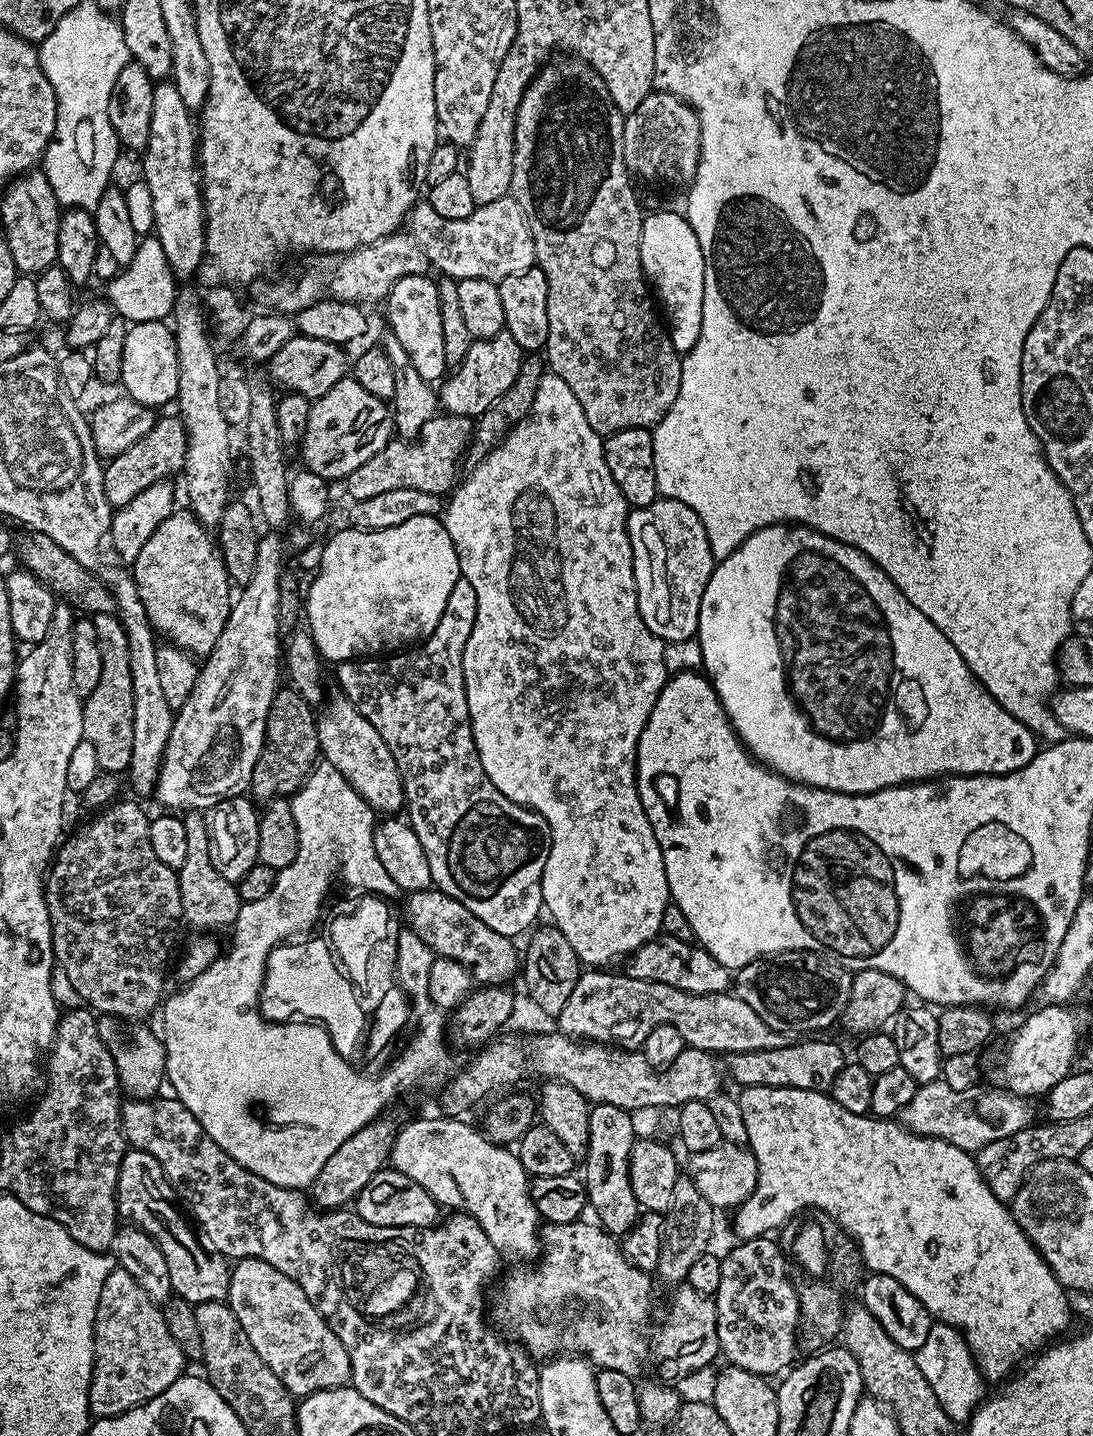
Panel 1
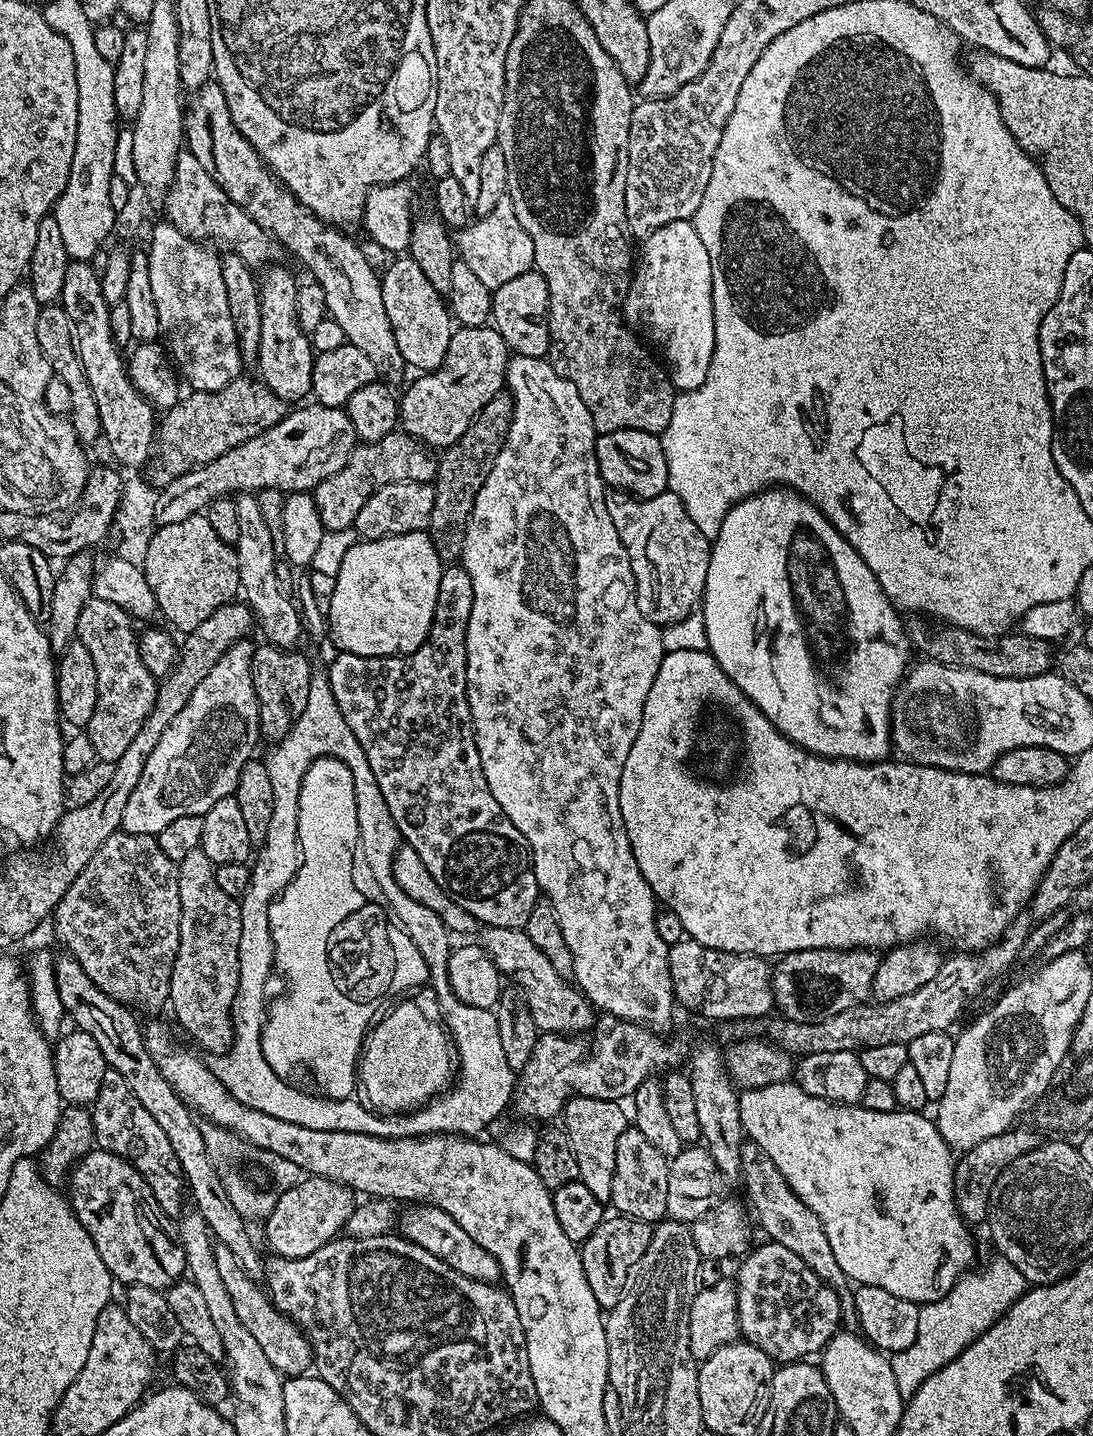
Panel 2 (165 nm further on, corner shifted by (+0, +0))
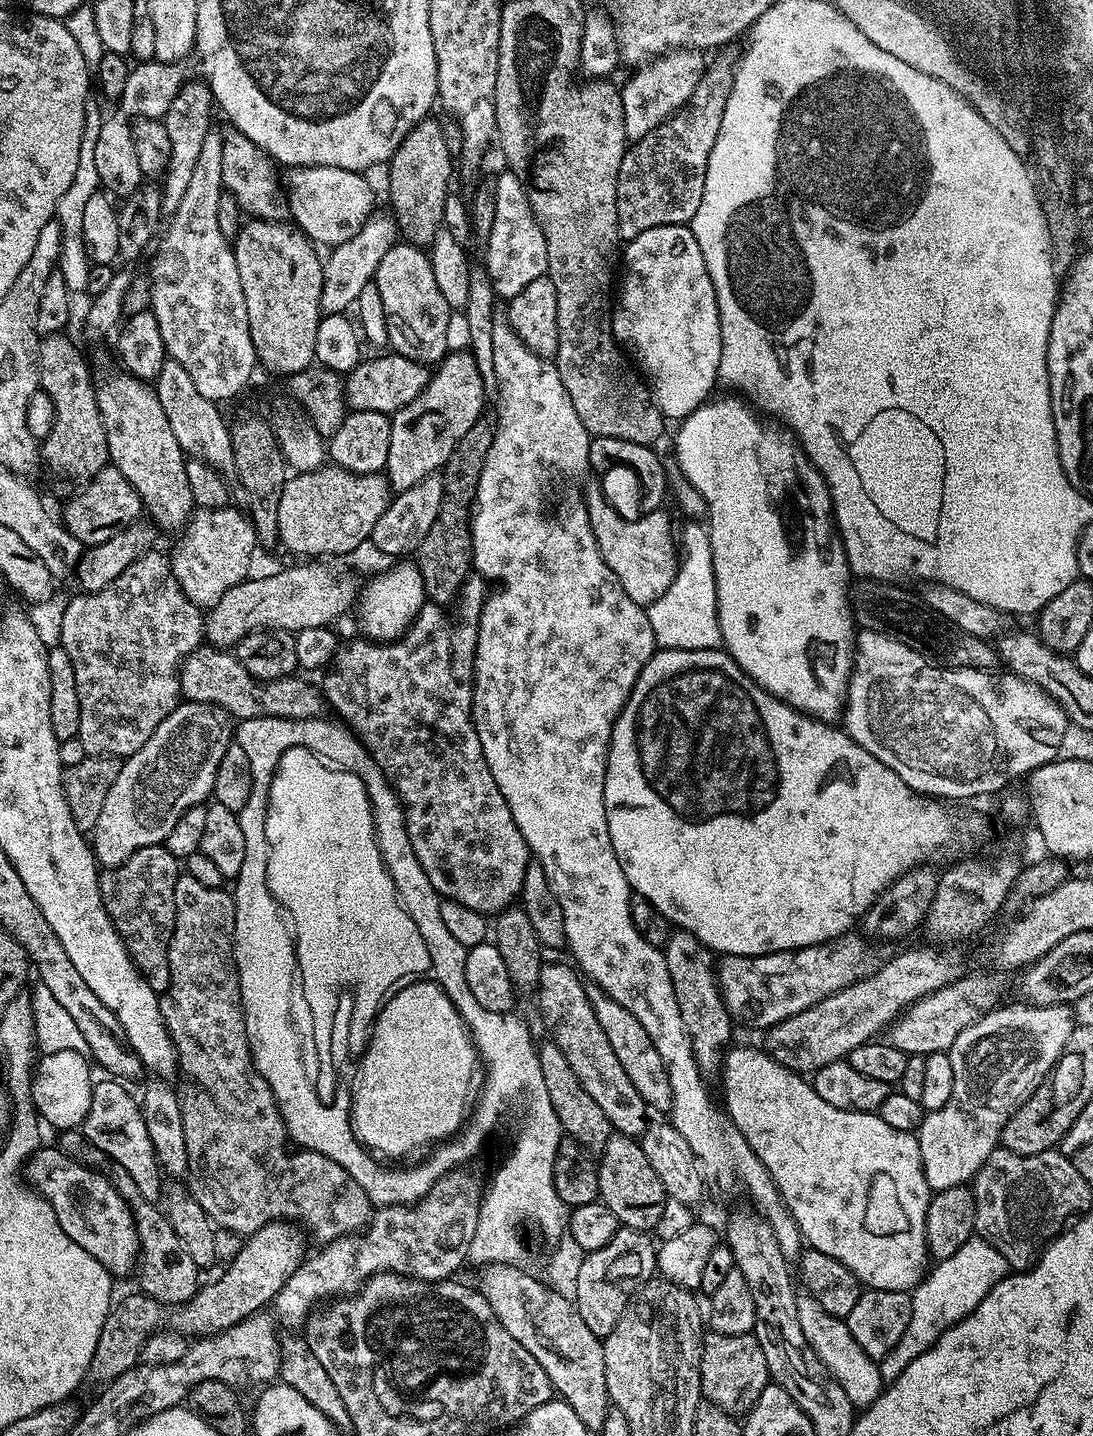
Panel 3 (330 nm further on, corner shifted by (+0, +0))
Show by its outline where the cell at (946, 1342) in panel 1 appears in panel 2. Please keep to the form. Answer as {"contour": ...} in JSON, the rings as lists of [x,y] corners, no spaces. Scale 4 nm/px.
{"contour":[[[999,1254],[993,1257],[993,1260],[986,1261],[980,1269],[977,1267],[965,1272],[942,1298],[920,1305],[918,1338],[914,1338],[914,1342],[906,1346],[906,1350],[893,1352],[890,1356],[894,1382],[898,1382],[898,1394],[906,1398],[913,1396],[918,1386],[922,1386],[922,1382],[930,1378],[930,1374],[954,1362],[954,1358],[958,1358],[958,1354],[962,1354],[966,1346],[970,1346],[982,1333],[990,1330],[990,1326],[998,1322],[1001,1314],[1028,1291],[1028,1279],[1021,1274],[1018,1266]]]}

